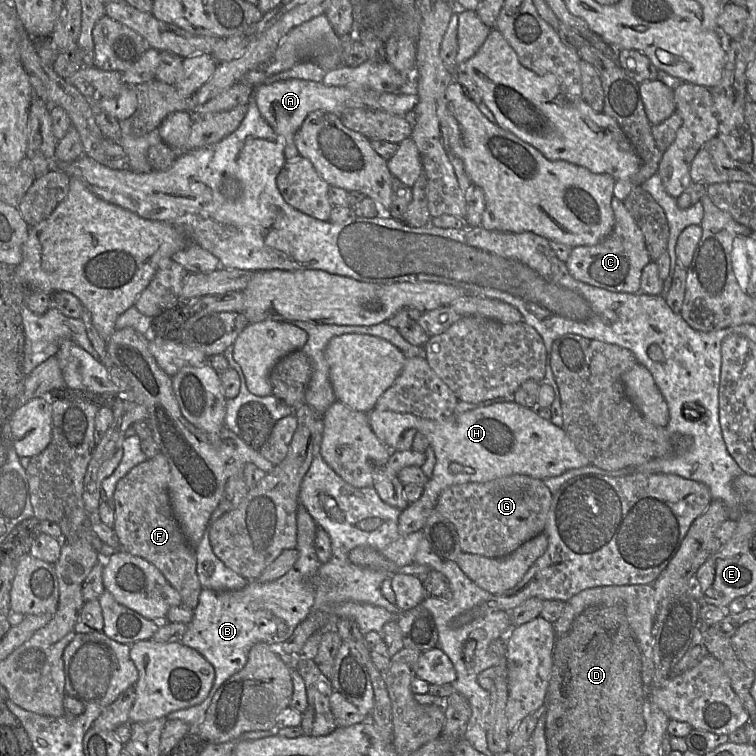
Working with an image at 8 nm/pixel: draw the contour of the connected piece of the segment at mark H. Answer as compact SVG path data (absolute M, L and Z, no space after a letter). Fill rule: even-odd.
M514 401L478 407L452 414L443 420L429 420L410 413L376 408L367 415L371 429L388 449L395 450L402 433L415 429L428 439L435 453L433 474L424 486L421 497L410 503L399 516L398 532L403 536L422 530L440 494L449 486L484 483L514 474L544 480L590 464L561 427L539 417L534 408L523 407Z

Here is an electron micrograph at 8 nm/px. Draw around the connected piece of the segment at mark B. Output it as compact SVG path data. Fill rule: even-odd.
M299 506L297 513L297 550L299 556L292 568L279 579L259 583L249 581L247 586L240 590L208 590L202 589L199 595L199 602L194 609L194 616L187 626L187 630L180 642L198 651L215 670L213 686L203 702L196 706L173 711L166 716L166 720L179 719L190 727L197 727L203 722L205 713L212 701L213 696L219 687L232 675L240 671L247 662L251 648L257 643L267 643L277 647L280 643L288 639L295 628L306 619L313 610L315 590L311 579L315 578L321 565L315 553L314 540L318 525L313 520L304 506Z

